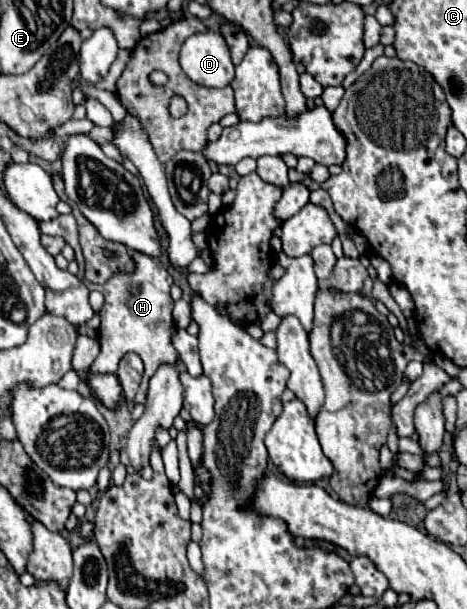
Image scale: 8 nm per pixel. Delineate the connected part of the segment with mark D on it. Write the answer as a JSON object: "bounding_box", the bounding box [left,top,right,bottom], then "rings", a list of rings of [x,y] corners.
{"bounding_box":[180,31,234,89],"rings":[[[206,31],[188,37],[180,51],[182,71],[198,85],[222,89],[234,79],[234,63],[220,33]]]}

